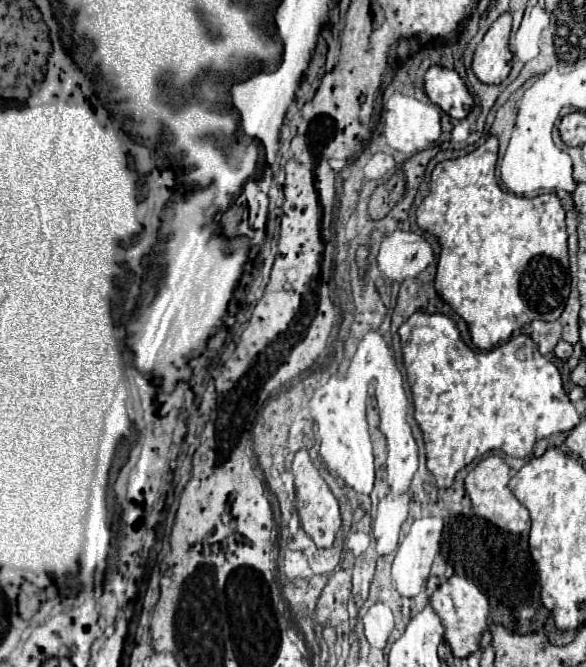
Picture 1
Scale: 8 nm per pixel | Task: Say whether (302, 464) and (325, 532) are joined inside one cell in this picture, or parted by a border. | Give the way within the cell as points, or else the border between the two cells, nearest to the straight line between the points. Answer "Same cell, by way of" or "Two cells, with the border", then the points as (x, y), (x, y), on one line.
Same cell, by way of (320, 497), (334, 506)

